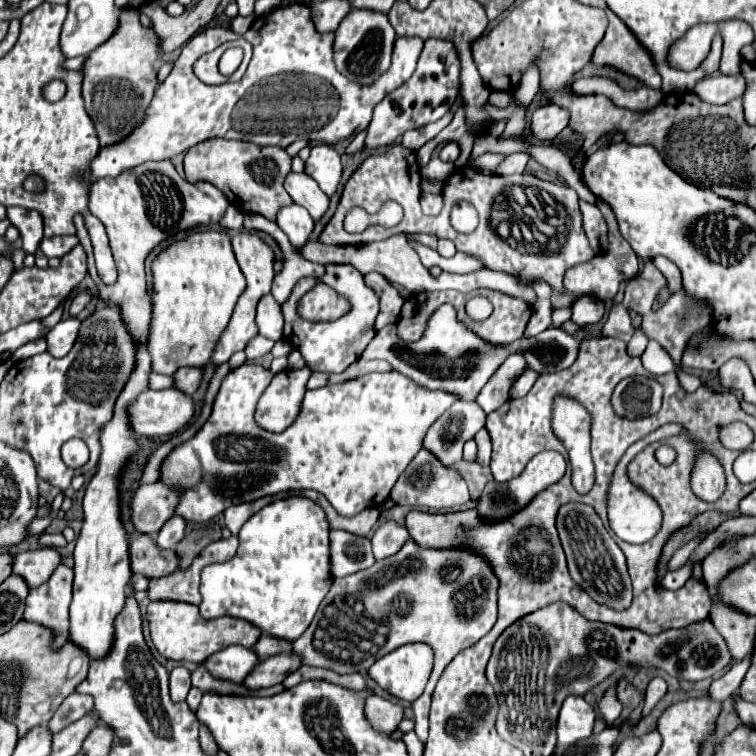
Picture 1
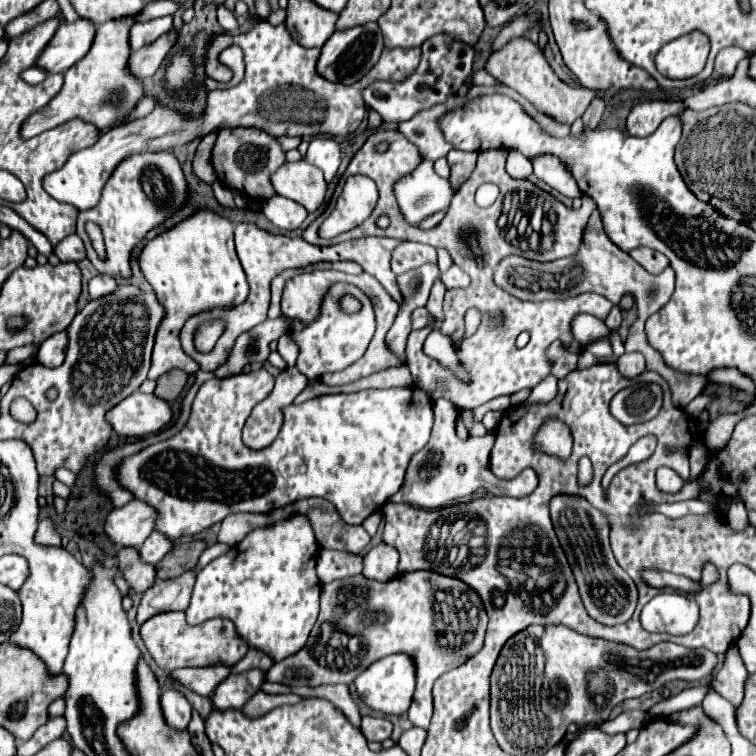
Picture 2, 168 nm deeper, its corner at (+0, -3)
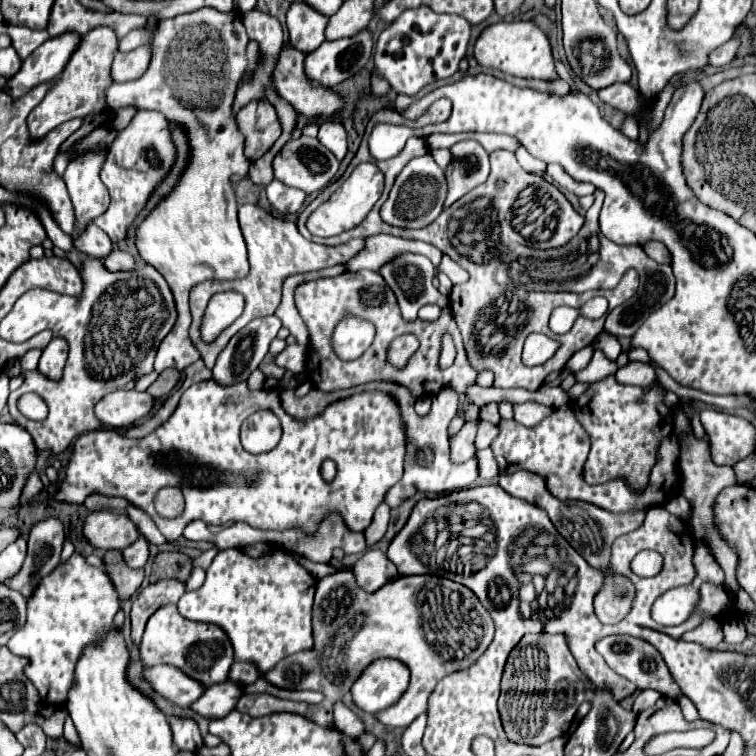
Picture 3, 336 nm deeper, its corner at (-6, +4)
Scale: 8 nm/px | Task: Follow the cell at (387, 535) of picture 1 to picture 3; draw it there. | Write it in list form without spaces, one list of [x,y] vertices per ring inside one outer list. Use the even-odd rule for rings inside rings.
[[[366,550],[356,564],[352,566],[352,574],[356,578],[356,584],[366,592],[376,592],[382,588],[382,584],[394,580],[398,576],[394,564],[388,560],[386,554],[380,550]]]

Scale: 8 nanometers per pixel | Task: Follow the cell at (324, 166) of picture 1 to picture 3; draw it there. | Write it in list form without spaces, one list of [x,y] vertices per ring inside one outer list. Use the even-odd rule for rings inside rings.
[[[324,120],[324,122],[320,122],[318,140],[330,152],[334,152],[334,156],[338,160],[344,158],[344,154],[346,154],[346,130],[342,128],[342,124],[338,120]]]

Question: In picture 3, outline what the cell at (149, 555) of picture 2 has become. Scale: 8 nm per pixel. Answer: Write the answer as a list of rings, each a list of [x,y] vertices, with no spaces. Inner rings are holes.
[[[144,538],[136,540],[134,544],[130,544],[126,550],[122,550],[122,556],[126,560],[126,564],[130,568],[144,568],[146,560],[148,560],[148,542]]]

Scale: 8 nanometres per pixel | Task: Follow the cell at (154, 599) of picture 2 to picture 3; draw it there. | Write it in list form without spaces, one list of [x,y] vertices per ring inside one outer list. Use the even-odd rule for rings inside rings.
[[[160,580],[156,584],[146,586],[138,598],[132,602],[132,640],[134,644],[140,644],[146,620],[164,604],[176,604],[180,596],[184,594],[184,582],[178,580]]]

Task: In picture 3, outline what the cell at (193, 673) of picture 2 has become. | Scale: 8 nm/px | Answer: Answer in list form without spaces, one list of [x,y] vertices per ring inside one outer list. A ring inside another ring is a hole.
[[[168,664],[146,668],[142,676],[162,698],[176,706],[190,706],[204,692],[204,686],[200,682],[190,680],[186,674]]]

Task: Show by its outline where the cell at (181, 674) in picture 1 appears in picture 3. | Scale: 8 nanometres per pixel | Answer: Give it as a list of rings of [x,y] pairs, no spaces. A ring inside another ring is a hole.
[[[170,718],[170,728],[174,734],[174,744],[180,752],[196,752],[202,748],[202,736],[194,720]]]

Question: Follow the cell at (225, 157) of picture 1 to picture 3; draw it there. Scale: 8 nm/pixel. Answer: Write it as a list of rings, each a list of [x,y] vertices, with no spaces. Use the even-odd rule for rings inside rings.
[[[254,100],[242,106],[236,120],[246,138],[246,156],[250,160],[262,158],[282,134],[276,110],[268,100]]]

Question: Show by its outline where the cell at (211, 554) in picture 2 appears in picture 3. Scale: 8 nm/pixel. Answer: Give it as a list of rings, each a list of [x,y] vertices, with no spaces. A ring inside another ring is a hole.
[[[194,568],[190,578],[186,580],[186,592],[192,592],[192,590],[198,590],[202,584],[204,584],[204,574],[206,572],[200,572],[200,568]]]

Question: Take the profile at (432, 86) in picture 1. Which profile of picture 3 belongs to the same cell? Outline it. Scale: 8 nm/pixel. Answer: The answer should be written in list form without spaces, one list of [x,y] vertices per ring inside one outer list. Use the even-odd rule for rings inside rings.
[[[414,8],[402,12],[394,24],[388,24],[378,36],[374,48],[374,64],[396,94],[414,96],[432,80],[448,78],[458,70],[458,62],[466,56],[470,40],[470,24],[462,16],[438,14],[430,8]]]

